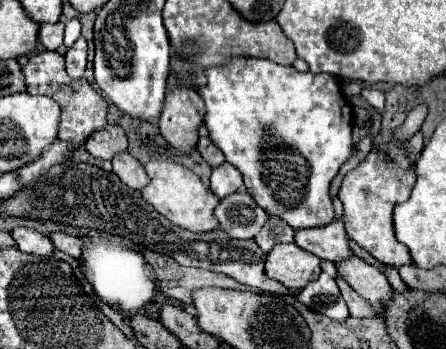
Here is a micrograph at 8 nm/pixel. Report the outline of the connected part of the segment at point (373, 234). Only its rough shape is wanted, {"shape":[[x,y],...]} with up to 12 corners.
{"shape":[[373,146],[339,188],[347,236],[377,262],[413,262],[393,232],[415,160]]}

